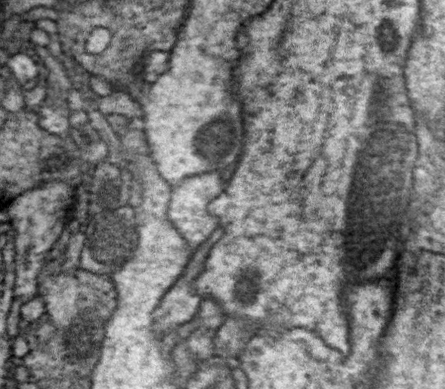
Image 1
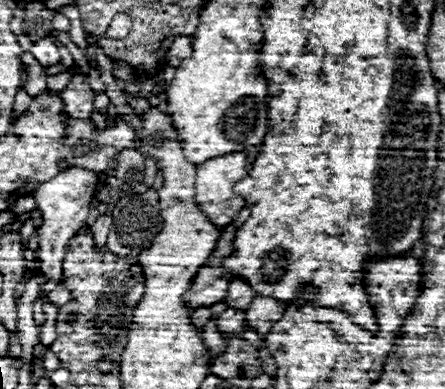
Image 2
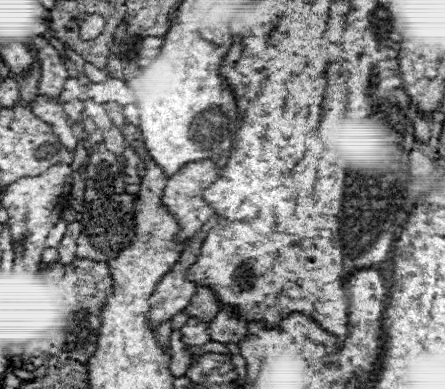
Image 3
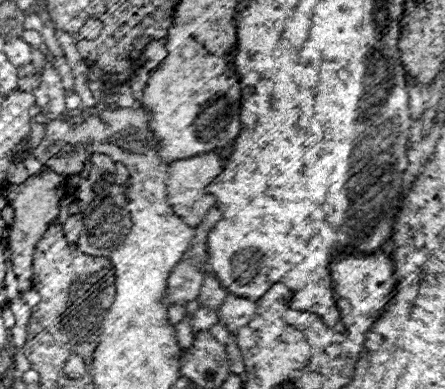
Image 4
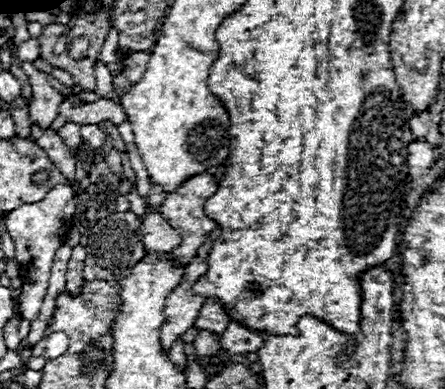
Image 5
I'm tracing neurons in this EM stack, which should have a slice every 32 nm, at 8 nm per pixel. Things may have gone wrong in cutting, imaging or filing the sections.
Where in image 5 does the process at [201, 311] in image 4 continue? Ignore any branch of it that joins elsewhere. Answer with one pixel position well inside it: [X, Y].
[206, 344]

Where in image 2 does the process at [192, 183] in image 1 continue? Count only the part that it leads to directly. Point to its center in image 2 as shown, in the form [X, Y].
[214, 189]

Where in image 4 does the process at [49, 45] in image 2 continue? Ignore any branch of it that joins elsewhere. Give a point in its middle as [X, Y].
[19, 53]

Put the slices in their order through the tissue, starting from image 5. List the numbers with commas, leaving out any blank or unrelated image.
5, 3, 1, 2, 4

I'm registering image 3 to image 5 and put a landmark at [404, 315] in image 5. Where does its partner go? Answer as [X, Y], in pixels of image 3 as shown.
[391, 322]

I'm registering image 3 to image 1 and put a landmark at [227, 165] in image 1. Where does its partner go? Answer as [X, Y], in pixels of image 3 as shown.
[223, 150]

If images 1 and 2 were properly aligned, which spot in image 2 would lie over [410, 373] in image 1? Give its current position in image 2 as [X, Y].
[438, 352]

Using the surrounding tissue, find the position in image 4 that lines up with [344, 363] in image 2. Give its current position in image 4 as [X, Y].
[314, 366]

